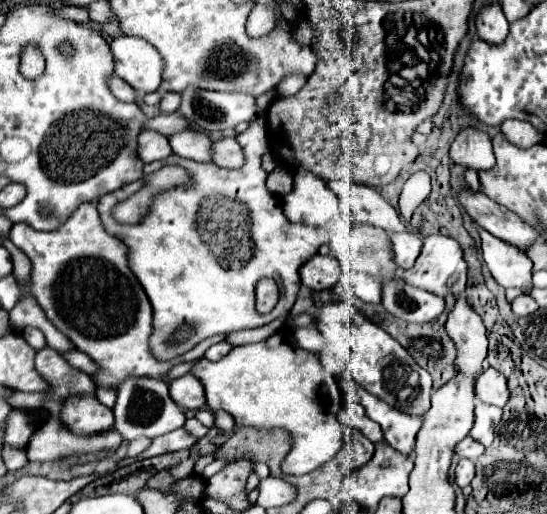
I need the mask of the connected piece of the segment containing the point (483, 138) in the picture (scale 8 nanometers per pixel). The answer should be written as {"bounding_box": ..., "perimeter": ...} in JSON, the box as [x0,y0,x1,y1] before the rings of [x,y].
{"bounding_box":[451,127,495,171],"perimeter":[[[473,127],[461,129],[451,143],[451,159],[475,171],[491,169],[495,165],[495,155],[489,133]]]}

